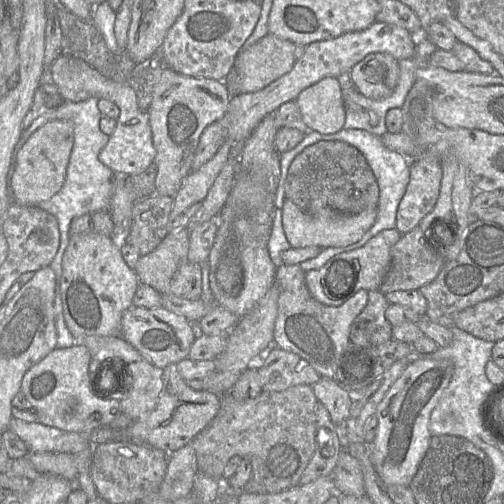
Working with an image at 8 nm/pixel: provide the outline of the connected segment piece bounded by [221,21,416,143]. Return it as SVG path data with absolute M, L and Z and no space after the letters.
M375 21L361 31L342 34L329 40L315 41L306 47L303 56L296 61L291 71L256 92L233 96L221 123L227 129L226 140L232 143L245 142L254 132L259 122L273 114L282 104L296 100L307 87L325 77L338 77L351 71L352 67L371 53L388 53L397 60L412 58L416 45L411 34L399 26Z

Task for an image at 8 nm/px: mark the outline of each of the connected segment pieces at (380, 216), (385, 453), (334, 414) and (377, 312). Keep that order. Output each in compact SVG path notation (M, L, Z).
M343 128L334 134L321 134L315 130L309 130L306 132L304 139L297 146L300 146L303 143L315 144L318 141L324 140L345 142L355 147L362 153L368 165L370 166L379 187L379 199L376 207L377 217L374 224L359 241L347 246L324 248L322 249L321 253L315 258L300 263L299 266L304 272L322 267L329 259L337 254L348 252L364 246L372 237L383 230L394 229L396 226L397 209L401 199L406 192L407 185L410 180L409 159L397 152L389 150L384 146L380 137L373 135L365 130Z
M417 358L405 368L379 403L375 413L378 419L377 433L373 443L368 445L370 446L370 456L374 469L384 485L409 487L425 456L432 437L429 429L431 412L449 385L453 372L454 363L451 360Z
M322 376L312 385L312 389L317 401L327 408L334 425L345 423L352 406L351 393L335 379Z
M379 290L368 291L367 304L351 325L350 343L374 347L393 339L392 326L385 317L389 304Z

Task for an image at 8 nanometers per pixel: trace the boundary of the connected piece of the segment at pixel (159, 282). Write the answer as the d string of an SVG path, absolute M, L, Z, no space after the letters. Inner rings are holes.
M176 228L169 231L153 251L138 259L134 271L139 282L153 287L161 295L173 295L192 300L202 298L201 266L189 261L189 244L187 228Z

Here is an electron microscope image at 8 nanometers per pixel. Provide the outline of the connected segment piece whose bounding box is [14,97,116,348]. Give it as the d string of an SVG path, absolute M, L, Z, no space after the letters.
M91 97L83 101L72 102L62 101L56 107L49 109L46 113L36 118L31 125L22 131L20 140L15 146L15 154L21 149L27 139L39 127L44 124L64 119L74 123L74 143L71 151L66 178L62 188L50 199L41 201L38 207L54 215L58 221L60 232L60 244L57 253L49 265L55 273L55 298L54 298L54 315L57 331L57 347L68 348L76 344L76 339L68 329L62 311L60 280L62 275L62 258L69 242L69 231L72 220L75 217L90 214L97 211L110 211L111 197L115 183L115 172L104 165L98 158L99 152L107 144L109 136L103 133L99 128L99 121L102 114L97 106L99 98Z

